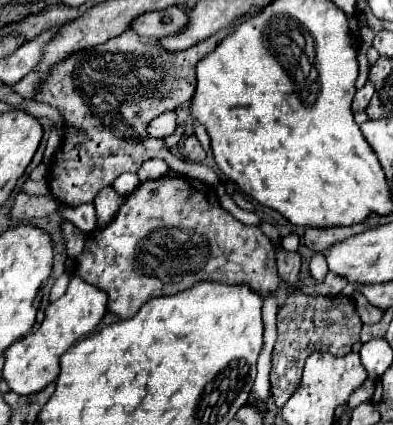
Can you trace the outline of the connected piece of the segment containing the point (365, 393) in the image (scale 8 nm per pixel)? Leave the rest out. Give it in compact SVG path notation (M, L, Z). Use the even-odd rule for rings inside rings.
M367 379L367 383L351 395L351 409L353 409L355 405L363 403L363 401L369 401L369 399L371 399L371 395L373 395L373 389L375 389L375 383L373 383L371 379Z

